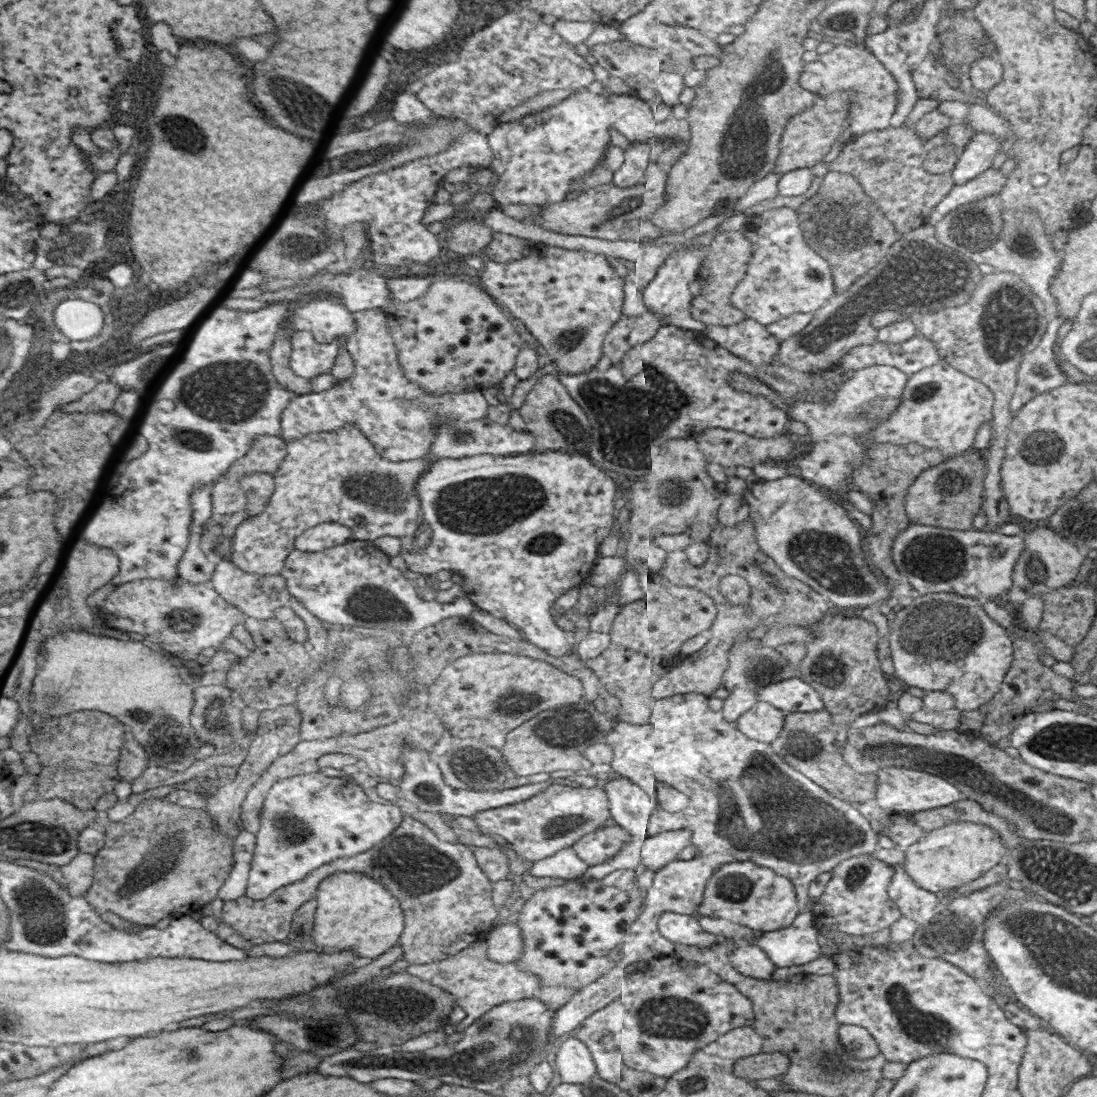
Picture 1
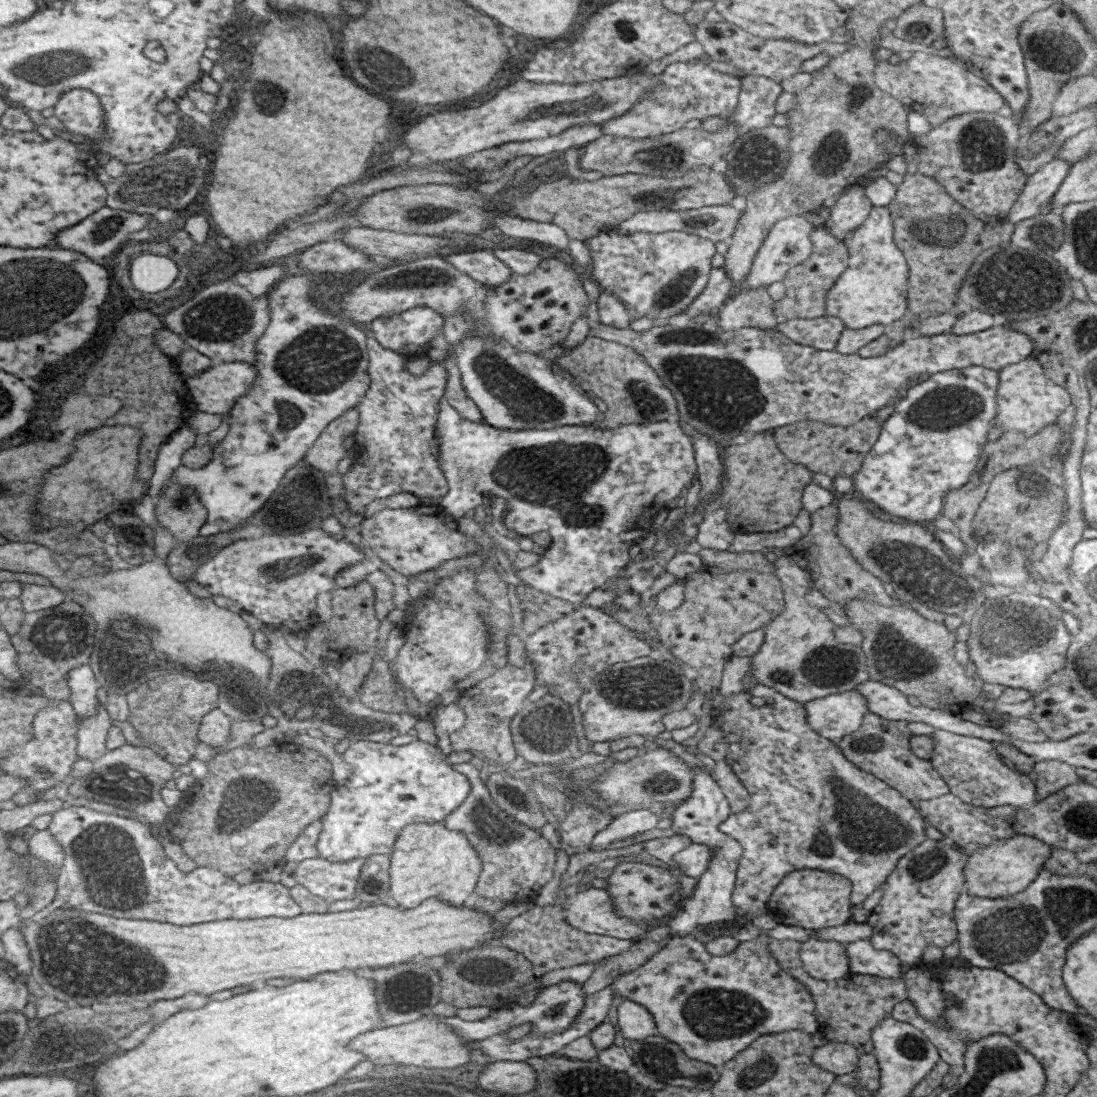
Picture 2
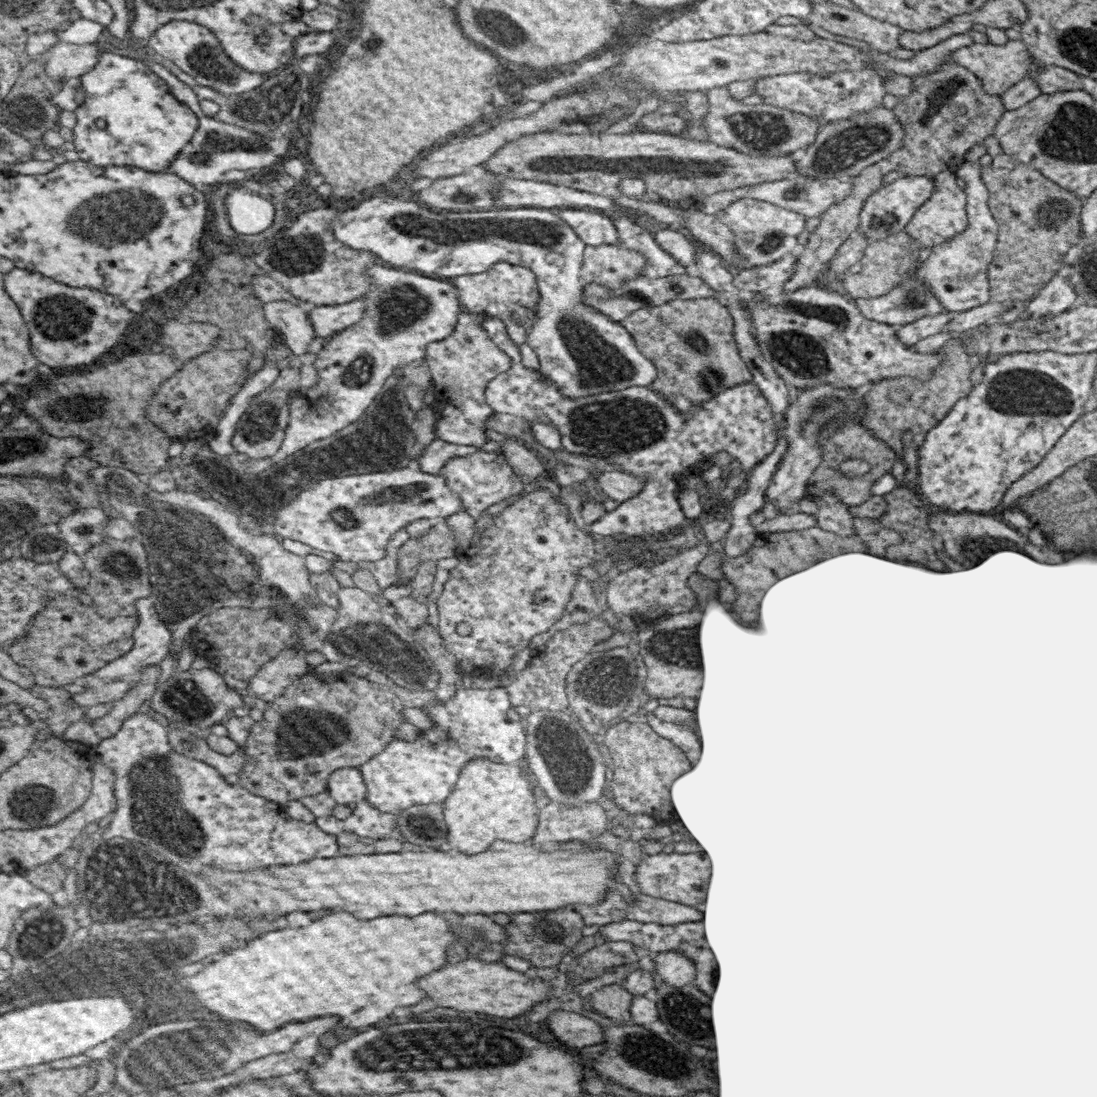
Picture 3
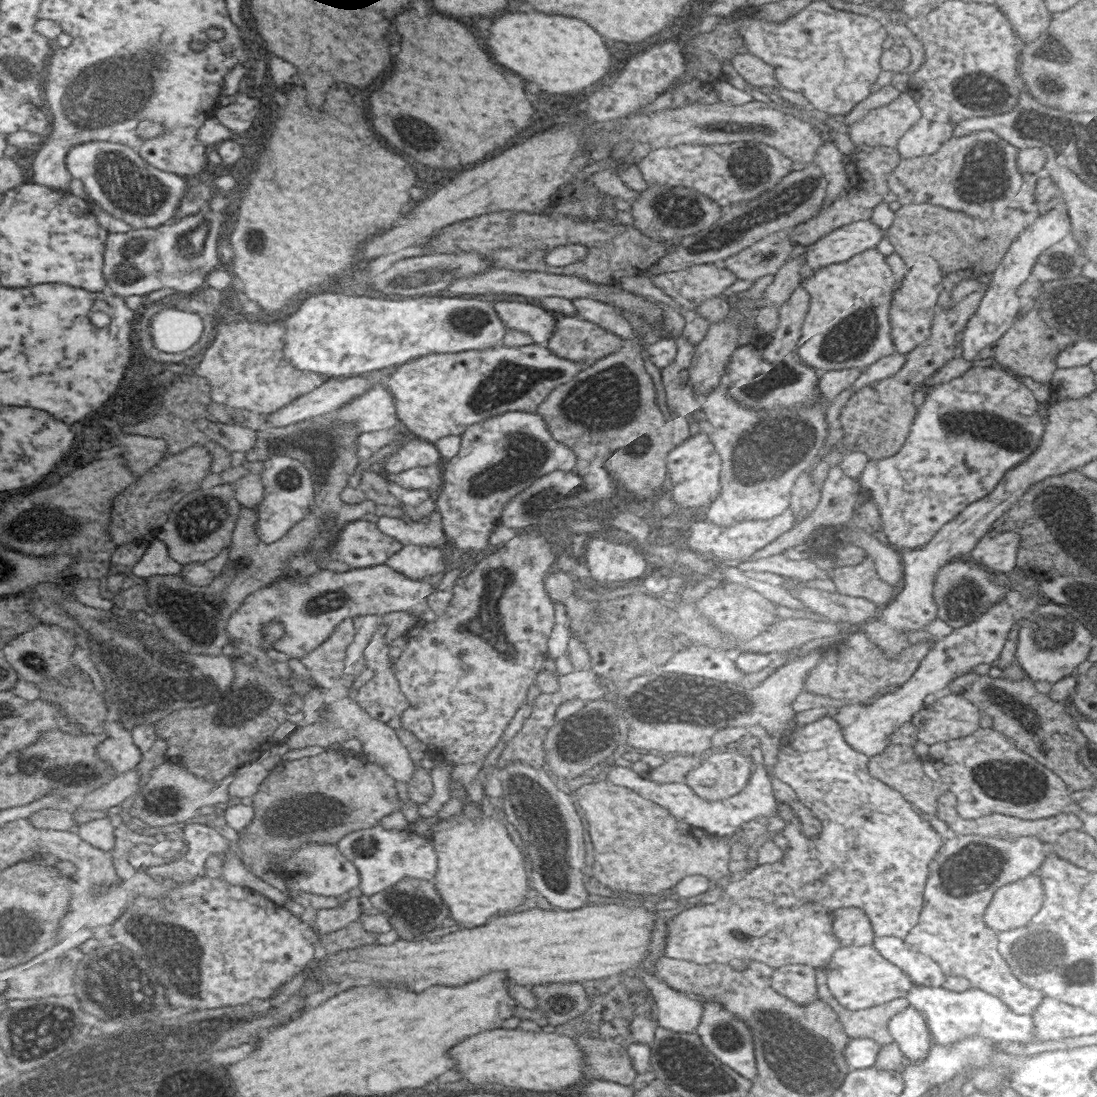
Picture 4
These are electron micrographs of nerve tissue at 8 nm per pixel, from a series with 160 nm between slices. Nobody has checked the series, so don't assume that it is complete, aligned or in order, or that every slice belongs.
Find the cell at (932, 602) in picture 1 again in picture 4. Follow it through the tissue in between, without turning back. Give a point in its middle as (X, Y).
(1050, 643)

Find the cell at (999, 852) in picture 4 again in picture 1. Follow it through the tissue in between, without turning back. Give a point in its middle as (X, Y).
(855, 901)

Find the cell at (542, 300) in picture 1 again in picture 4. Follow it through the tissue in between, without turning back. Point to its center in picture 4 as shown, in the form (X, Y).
(687, 289)

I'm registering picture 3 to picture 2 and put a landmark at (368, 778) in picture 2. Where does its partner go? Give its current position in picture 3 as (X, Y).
(417, 722)

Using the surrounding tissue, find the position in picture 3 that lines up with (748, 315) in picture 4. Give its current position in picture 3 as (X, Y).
(834, 253)

